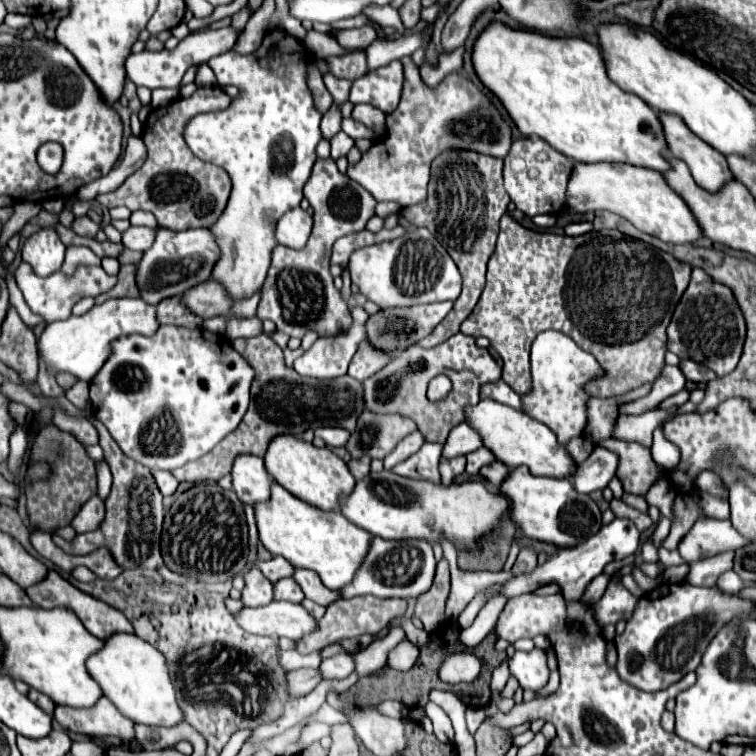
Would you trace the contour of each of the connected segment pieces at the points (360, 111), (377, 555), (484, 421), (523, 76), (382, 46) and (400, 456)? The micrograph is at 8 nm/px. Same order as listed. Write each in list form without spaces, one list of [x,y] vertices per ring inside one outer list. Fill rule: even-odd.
[[[364,103],[364,105],[354,105],[352,119],[364,123],[366,127],[374,127],[376,133],[380,133],[380,137],[382,137],[384,131],[386,131],[386,127],[384,127],[386,115],[384,115],[380,109],[372,107],[372,105],[366,105],[366,103]]]
[[[374,537],[370,551],[358,569],[352,585],[340,589],[340,597],[350,599],[356,595],[376,595],[376,597],[400,597],[410,599],[426,593],[432,585],[436,569],[436,559],[432,547],[424,541],[408,539],[408,541],[386,541],[382,537]]]
[[[484,399],[474,407],[468,407],[466,423],[470,423],[482,437],[484,447],[488,447],[496,459],[506,463],[510,469],[526,465],[532,475],[546,475],[556,479],[566,479],[576,475],[576,461],[568,455],[568,451],[558,443],[556,435],[540,421],[532,419],[530,415],[516,411],[512,407],[504,407],[492,399]]]
[[[492,23],[474,43],[474,69],[480,81],[502,101],[520,133],[544,139],[552,149],[576,163],[630,163],[654,171],[668,171],[668,145],[660,115],[638,95],[622,91],[606,73],[602,51],[580,37],[546,37],[534,31],[514,31],[502,23]]]
[[[428,23],[422,31],[404,35],[404,39],[390,39],[390,41],[374,41],[366,47],[368,55],[368,69],[378,69],[382,65],[388,65],[390,61],[396,61],[404,55],[412,55],[416,49],[428,49],[432,39],[434,25]]]
[[[418,431],[406,435],[406,437],[396,445],[396,449],[386,455],[386,459],[384,459],[384,469],[392,469],[394,465],[406,461],[410,455],[414,455],[416,451],[420,451],[422,445],[424,445],[424,437],[422,437]]]

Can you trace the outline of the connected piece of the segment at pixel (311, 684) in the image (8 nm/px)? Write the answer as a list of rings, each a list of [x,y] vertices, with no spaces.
[[[298,669],[288,673],[288,689],[292,697],[310,693],[322,681],[320,669]]]

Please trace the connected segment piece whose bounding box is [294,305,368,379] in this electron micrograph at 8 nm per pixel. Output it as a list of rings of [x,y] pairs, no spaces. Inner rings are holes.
[[[354,305],[352,317],[356,319],[354,329],[342,337],[318,337],[316,343],[294,361],[296,373],[316,379],[336,379],[346,375],[360,341],[366,339],[364,323],[368,313]]]

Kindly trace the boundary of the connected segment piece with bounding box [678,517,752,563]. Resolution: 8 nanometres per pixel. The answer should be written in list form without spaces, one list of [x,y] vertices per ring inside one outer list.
[[[700,517],[694,527],[688,531],[688,535],[680,541],[678,551],[686,559],[686,563],[706,559],[724,551],[736,551],[744,545],[748,545],[748,537],[740,535],[730,519],[710,519],[710,517]]]

